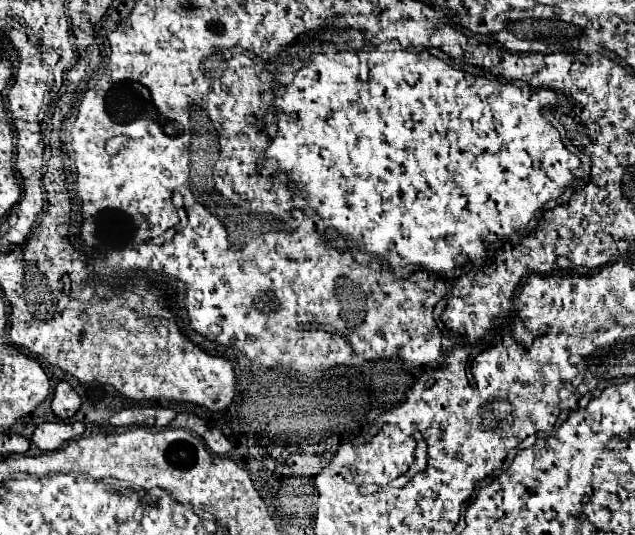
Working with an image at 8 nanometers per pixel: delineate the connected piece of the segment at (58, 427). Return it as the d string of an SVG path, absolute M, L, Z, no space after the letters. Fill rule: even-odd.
M58 421L58 423L42 423L36 427L32 435L32 443L40 451L56 451L64 443L78 439L84 433L86 425L80 421Z

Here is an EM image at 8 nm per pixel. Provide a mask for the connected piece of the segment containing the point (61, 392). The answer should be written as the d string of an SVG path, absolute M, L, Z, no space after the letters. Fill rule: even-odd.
M60 381L52 399L54 415L58 419L70 419L76 415L78 409L80 409L80 395L66 381Z

